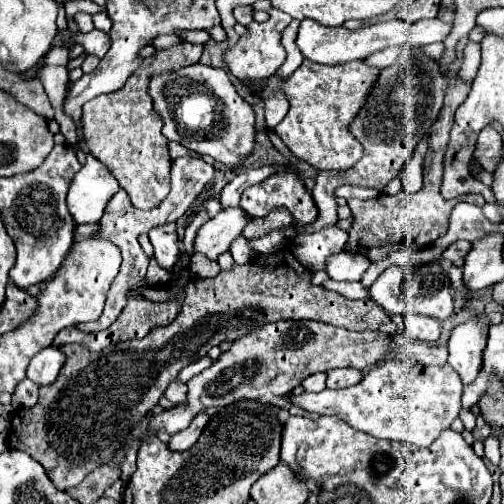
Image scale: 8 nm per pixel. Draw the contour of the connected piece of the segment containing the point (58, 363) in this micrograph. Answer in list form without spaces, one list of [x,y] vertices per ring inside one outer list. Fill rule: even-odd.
[[[49,345],[31,359],[27,367],[27,379],[31,379],[37,385],[51,385],[57,379],[63,365],[65,365],[63,351],[55,345]]]

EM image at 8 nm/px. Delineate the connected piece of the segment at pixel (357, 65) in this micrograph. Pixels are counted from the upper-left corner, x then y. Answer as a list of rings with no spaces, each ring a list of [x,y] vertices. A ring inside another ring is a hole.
[[[305,59],[299,69],[285,81],[279,81],[275,75],[265,81],[265,91],[261,93],[261,99],[269,97],[275,87],[281,87],[287,93],[291,107],[285,115],[285,125],[277,125],[275,133],[297,159],[309,163],[315,169],[345,171],[347,167],[353,167],[353,163],[357,163],[363,155],[361,143],[357,143],[357,139],[349,135],[349,123],[351,119],[355,119],[361,103],[365,103],[365,95],[369,87],[373,87],[377,75],[379,69],[369,67],[363,61],[325,67]]]

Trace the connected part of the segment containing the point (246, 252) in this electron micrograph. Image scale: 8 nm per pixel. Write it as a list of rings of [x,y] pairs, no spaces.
[[[237,237],[237,241],[233,241],[233,245],[229,247],[235,263],[239,265],[245,265],[245,263],[251,263],[253,257],[255,257],[255,251],[249,247],[247,239],[245,237]]]

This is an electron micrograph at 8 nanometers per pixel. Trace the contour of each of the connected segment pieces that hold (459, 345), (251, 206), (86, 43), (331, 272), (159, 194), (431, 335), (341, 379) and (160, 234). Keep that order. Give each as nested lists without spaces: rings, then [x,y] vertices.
[[[471,317],[453,329],[449,339],[449,365],[457,371],[463,385],[469,385],[477,379],[483,365],[483,349],[487,343],[489,321],[483,317]]]
[[[275,173],[263,183],[245,189],[239,207],[251,219],[265,217],[277,207],[287,207],[291,211],[293,225],[311,225],[317,219],[317,207],[311,193],[293,173]]]
[[[93,29],[93,31],[89,31],[89,33],[71,33],[71,41],[83,45],[85,51],[91,51],[91,53],[97,55],[99,59],[105,57],[105,53],[107,53],[109,47],[111,47],[109,35],[103,33],[103,31],[99,31],[99,29]]]
[[[341,251],[325,261],[325,273],[333,281],[359,281],[361,275],[367,271],[367,267],[369,259],[363,259],[361,253]]]
[[[179,43],[169,49],[157,49],[151,57],[143,59],[141,67],[133,71],[133,75],[119,91],[99,95],[83,107],[83,133],[91,155],[105,163],[113,175],[117,175],[121,189],[127,191],[131,203],[137,209],[157,207],[157,203],[161,203],[169,193],[171,181],[171,157],[167,139],[161,135],[161,117],[155,115],[147,93],[149,77],[153,73],[165,73],[183,65],[193,65],[199,61],[201,53],[203,45],[193,43]]]
[[[409,315],[405,317],[405,331],[409,331],[413,339],[419,337],[419,341],[435,343],[441,335],[441,323],[425,315]]]
[[[333,369],[327,373],[327,387],[329,389],[343,389],[359,383],[363,379],[363,373],[357,369]]]
[[[165,223],[159,227],[153,227],[149,231],[149,241],[155,249],[155,259],[163,269],[169,269],[179,259],[179,241],[175,233],[175,223]]]

